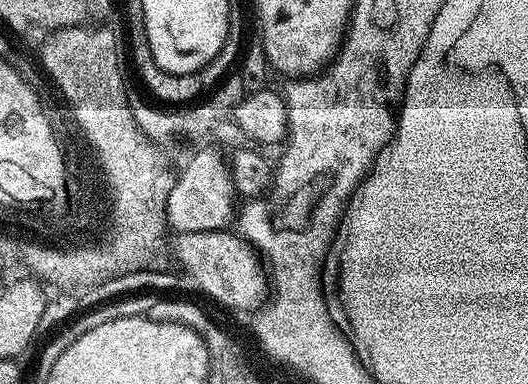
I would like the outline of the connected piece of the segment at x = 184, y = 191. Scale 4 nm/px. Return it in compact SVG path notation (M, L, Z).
M201 148L185 164L185 169L176 173L175 179L168 185L165 197L165 218L168 227L174 233L181 232L215 232L226 227L225 224L234 219L235 193L233 191L233 175L229 173L226 157L220 156L213 148Z

